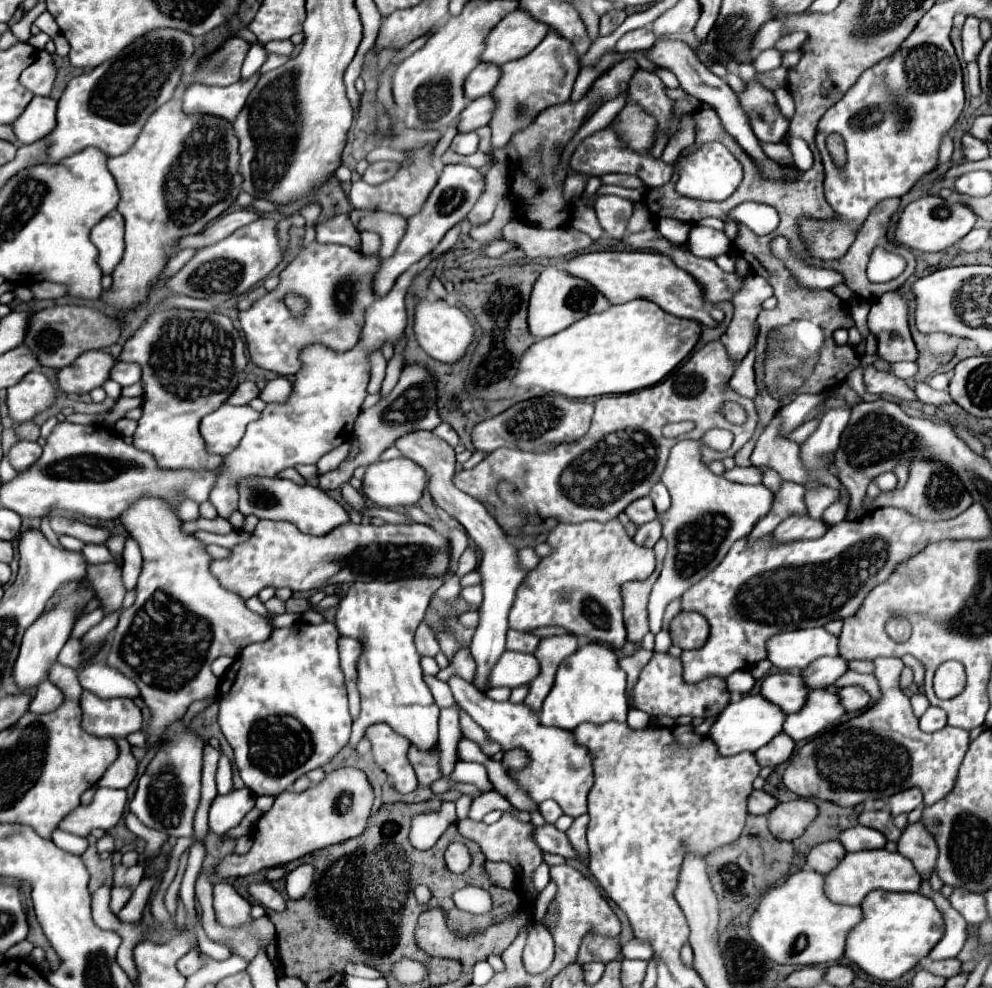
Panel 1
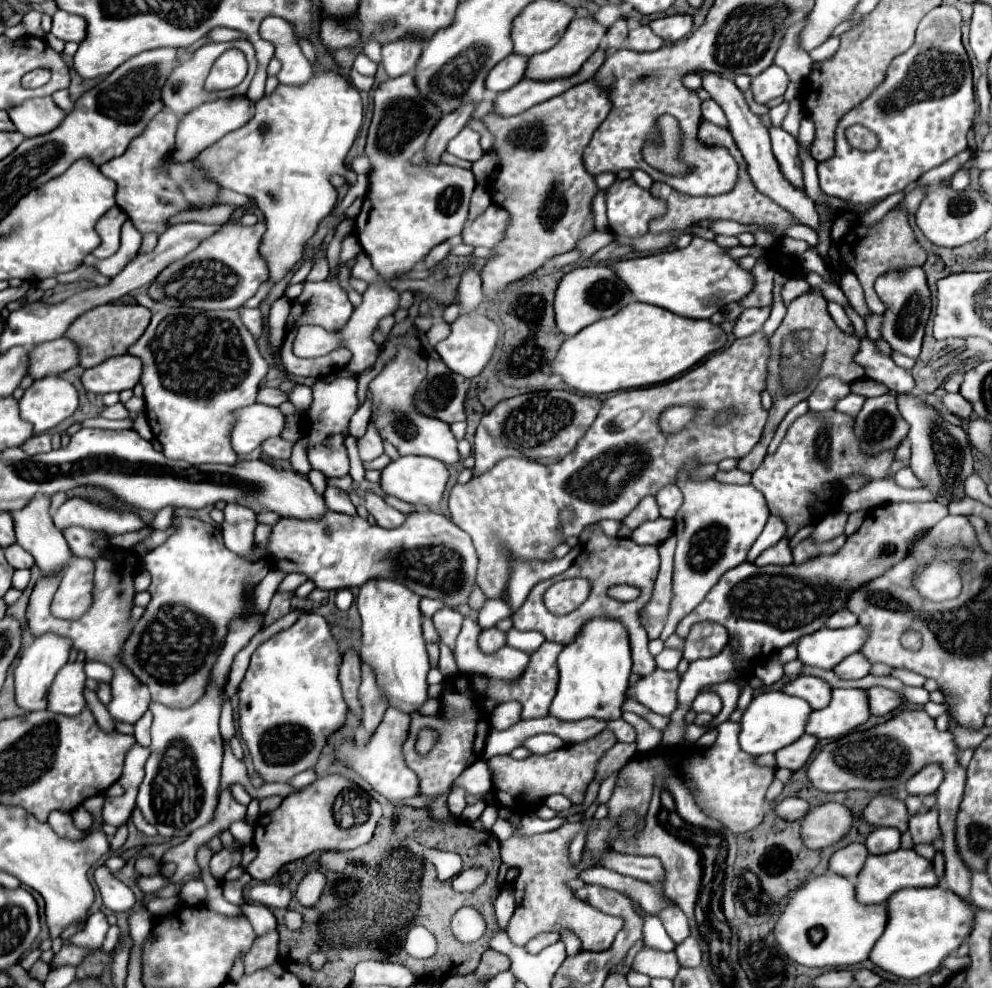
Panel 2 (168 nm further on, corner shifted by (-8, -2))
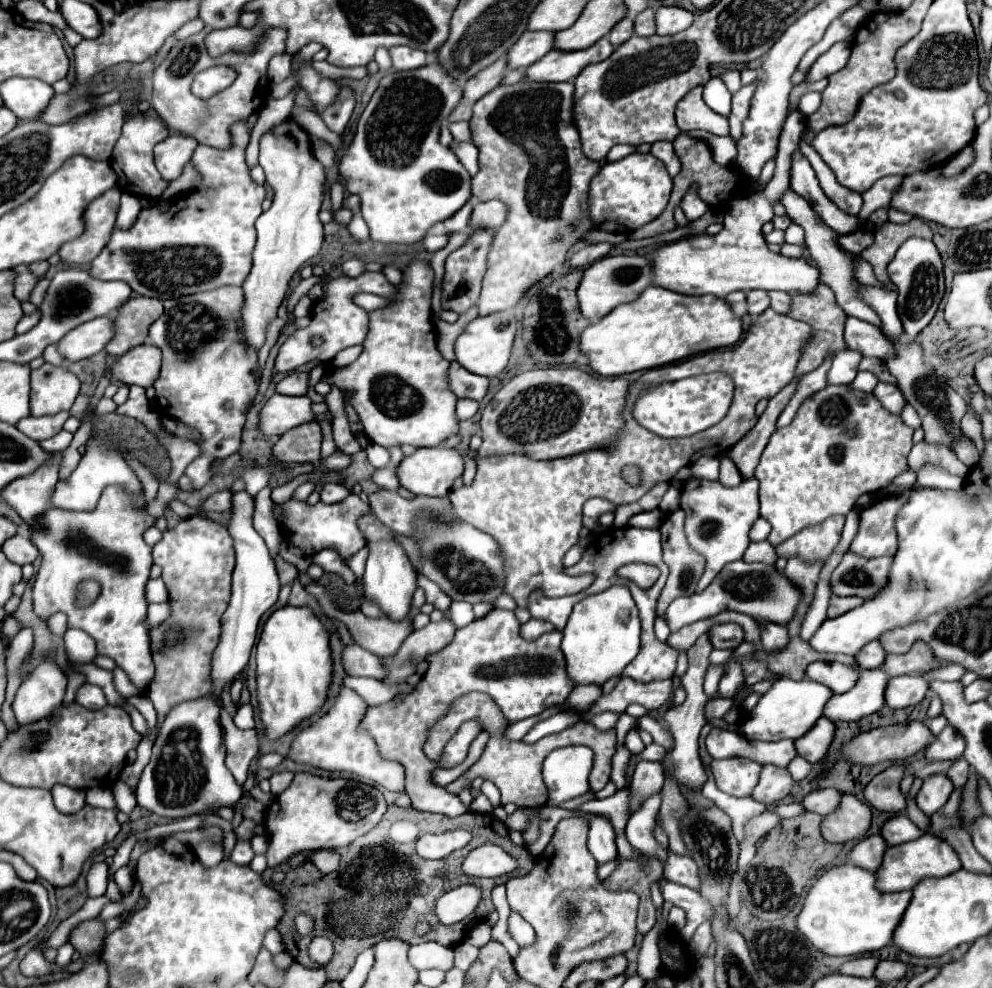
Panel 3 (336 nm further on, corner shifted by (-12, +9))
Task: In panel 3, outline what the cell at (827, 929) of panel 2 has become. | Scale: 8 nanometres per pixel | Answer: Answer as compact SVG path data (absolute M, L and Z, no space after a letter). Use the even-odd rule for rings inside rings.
M844 864L824 872L810 888L804 908L796 920L798 930L824 954L856 956L876 952L892 942L894 930L900 924L912 892L886 894L876 888L876 874L864 868Z

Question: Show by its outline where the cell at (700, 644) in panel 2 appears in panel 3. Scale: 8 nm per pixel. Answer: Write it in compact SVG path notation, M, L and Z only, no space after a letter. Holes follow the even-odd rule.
M718 624L708 630L712 646L720 650L734 650L744 642L744 630L738 624Z

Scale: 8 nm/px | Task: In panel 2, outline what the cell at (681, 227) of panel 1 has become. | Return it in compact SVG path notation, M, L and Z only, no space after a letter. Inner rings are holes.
M698 236L693 237L686 249L624 259L612 263L610 267L620 277L620 281L630 287L636 301L658 305L688 319L710 319L720 307L748 295L754 283L750 273L740 269L736 261L726 255L726 249Z

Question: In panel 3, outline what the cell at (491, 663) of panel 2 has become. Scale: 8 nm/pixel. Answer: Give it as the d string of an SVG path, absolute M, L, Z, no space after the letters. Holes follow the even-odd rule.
M452 602L450 606L450 616L456 624L456 628L460 626L466 626L468 622L474 620L474 612L472 612L472 606L466 604L466 602Z

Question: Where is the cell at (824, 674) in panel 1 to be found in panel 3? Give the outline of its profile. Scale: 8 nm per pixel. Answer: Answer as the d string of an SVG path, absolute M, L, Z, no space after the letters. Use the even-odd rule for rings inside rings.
M878 640L866 644L866 648L862 648L862 652L858 652L856 662L860 664L860 668L880 668L886 660L886 650L882 648L882 644Z

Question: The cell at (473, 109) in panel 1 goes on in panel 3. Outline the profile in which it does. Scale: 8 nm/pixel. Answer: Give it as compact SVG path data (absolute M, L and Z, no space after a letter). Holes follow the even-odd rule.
M604 38L590 48L576 50L576 52L550 50L538 62L528 66L526 80L538 80L538 82L574 80L574 76L578 76L586 66L606 60L612 52L614 52L614 46Z

